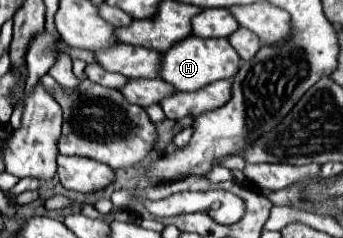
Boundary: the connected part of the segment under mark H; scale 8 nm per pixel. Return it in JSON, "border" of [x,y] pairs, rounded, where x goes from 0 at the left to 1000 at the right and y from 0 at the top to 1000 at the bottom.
{"border":[[[545,155],[539,172],[522,172],[475,231],[469,307],[464,324],[487,349],[499,349],[516,382],[574,382],[603,366],[621,340],[673,332],[697,298],[703,239],[673,197],[662,164],[586,164],[586,155]]]}

